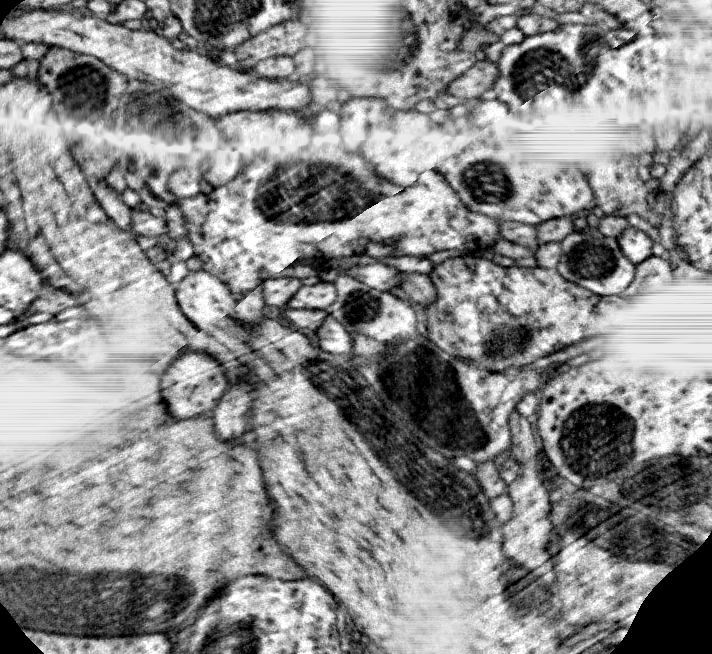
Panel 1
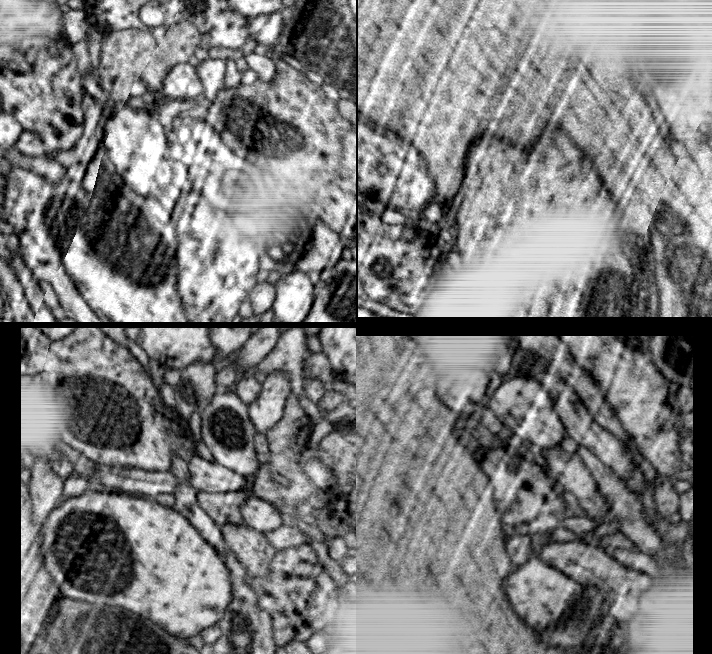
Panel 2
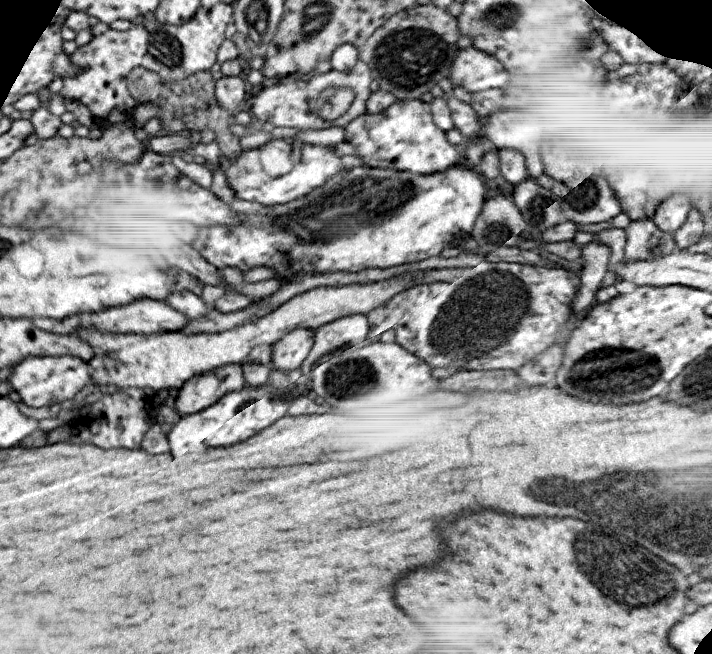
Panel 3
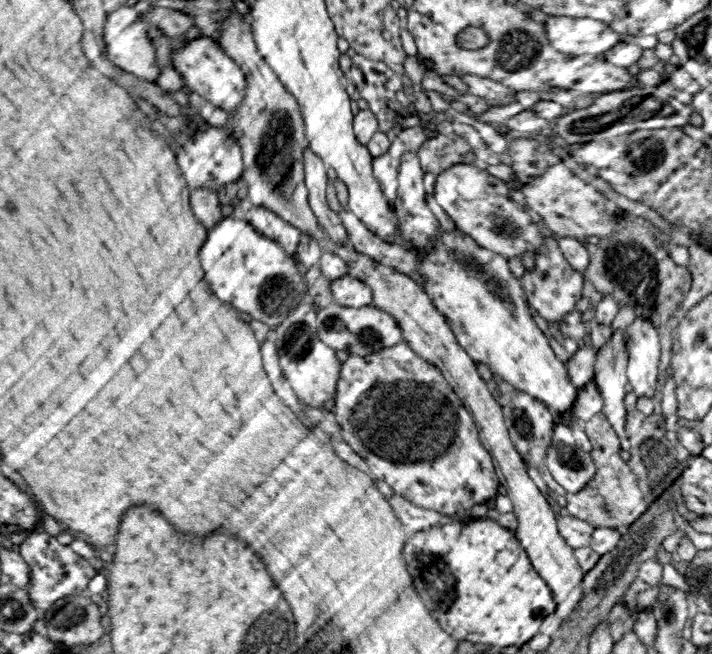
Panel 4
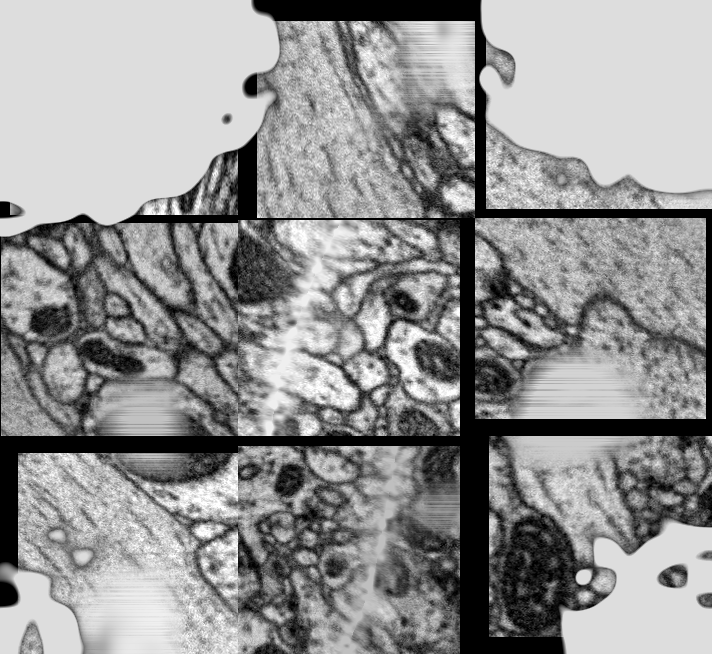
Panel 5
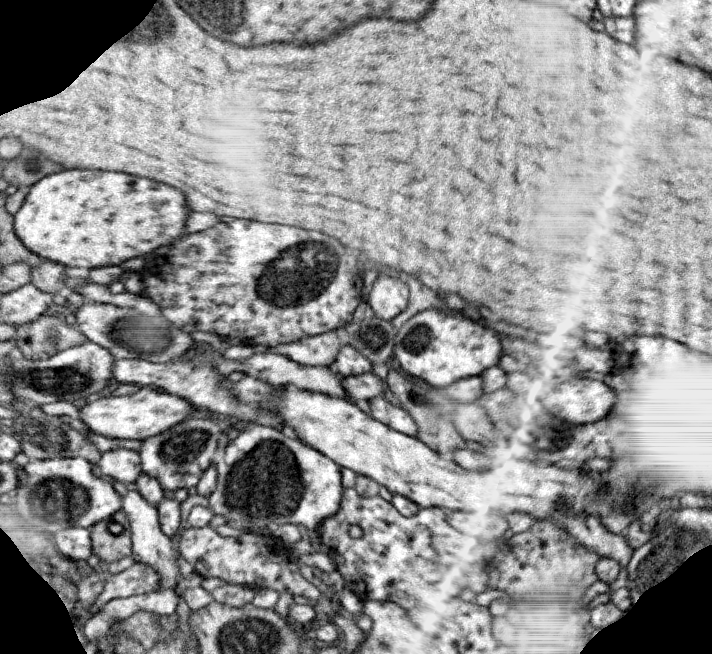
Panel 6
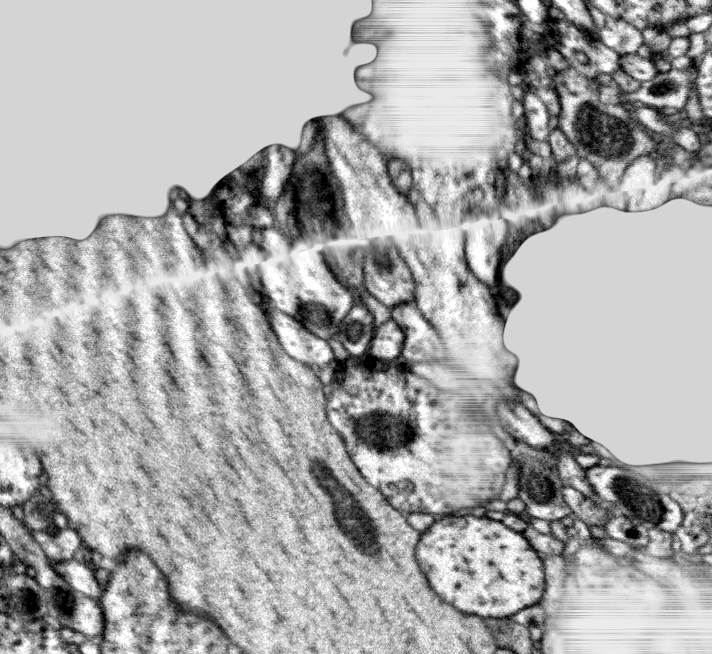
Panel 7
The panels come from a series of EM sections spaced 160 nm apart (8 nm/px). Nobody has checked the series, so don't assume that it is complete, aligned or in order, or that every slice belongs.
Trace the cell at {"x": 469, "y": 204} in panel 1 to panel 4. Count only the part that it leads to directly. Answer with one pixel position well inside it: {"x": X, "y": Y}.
{"x": 553, "y": 287}

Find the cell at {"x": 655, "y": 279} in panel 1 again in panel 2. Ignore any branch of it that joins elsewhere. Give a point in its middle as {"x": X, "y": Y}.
{"x": 203, "y": 476}

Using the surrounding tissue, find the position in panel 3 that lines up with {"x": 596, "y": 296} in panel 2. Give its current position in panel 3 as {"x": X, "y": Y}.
{"x": 577, "y": 557}

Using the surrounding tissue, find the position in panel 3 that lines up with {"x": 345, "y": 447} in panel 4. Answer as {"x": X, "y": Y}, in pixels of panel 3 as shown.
{"x": 455, "y": 382}

